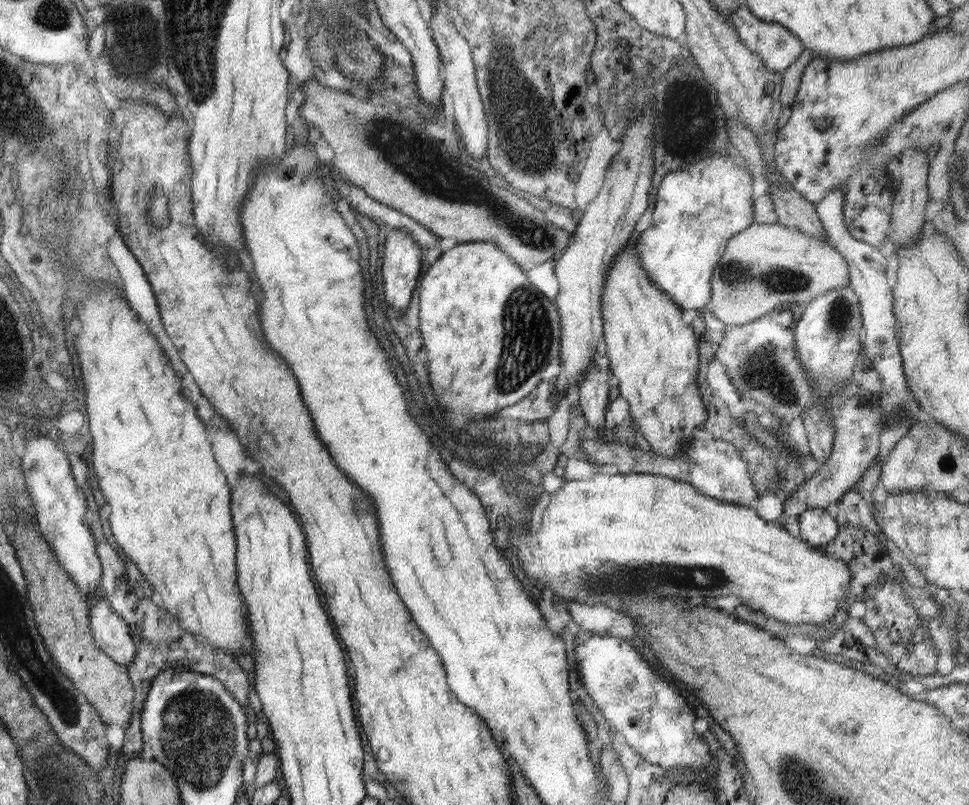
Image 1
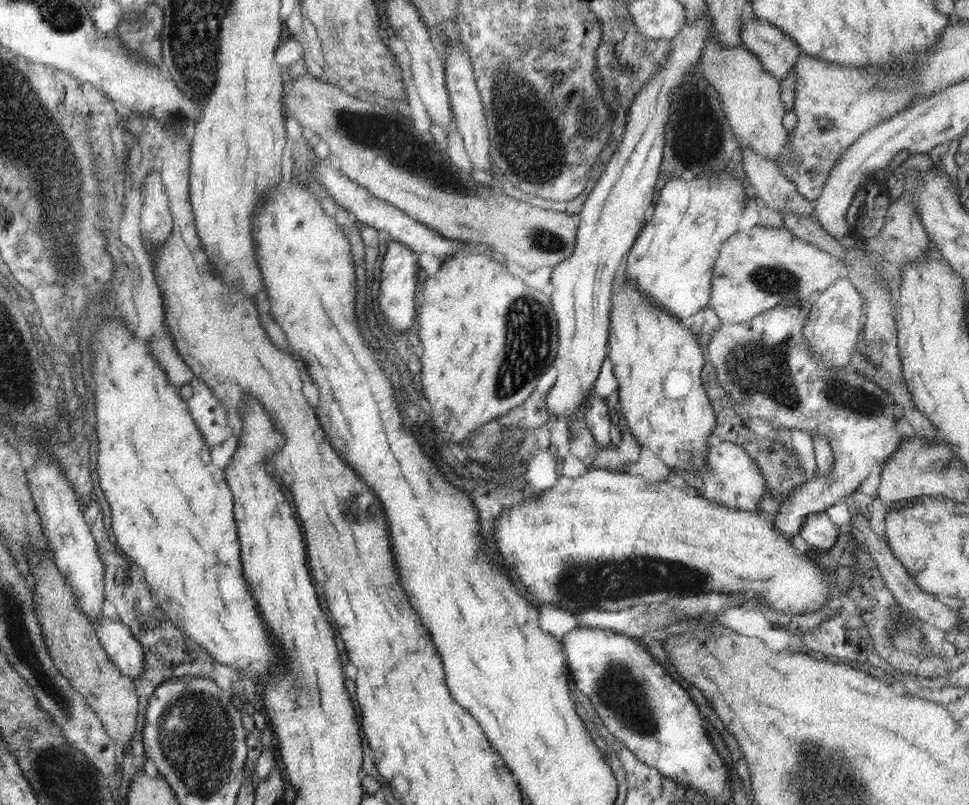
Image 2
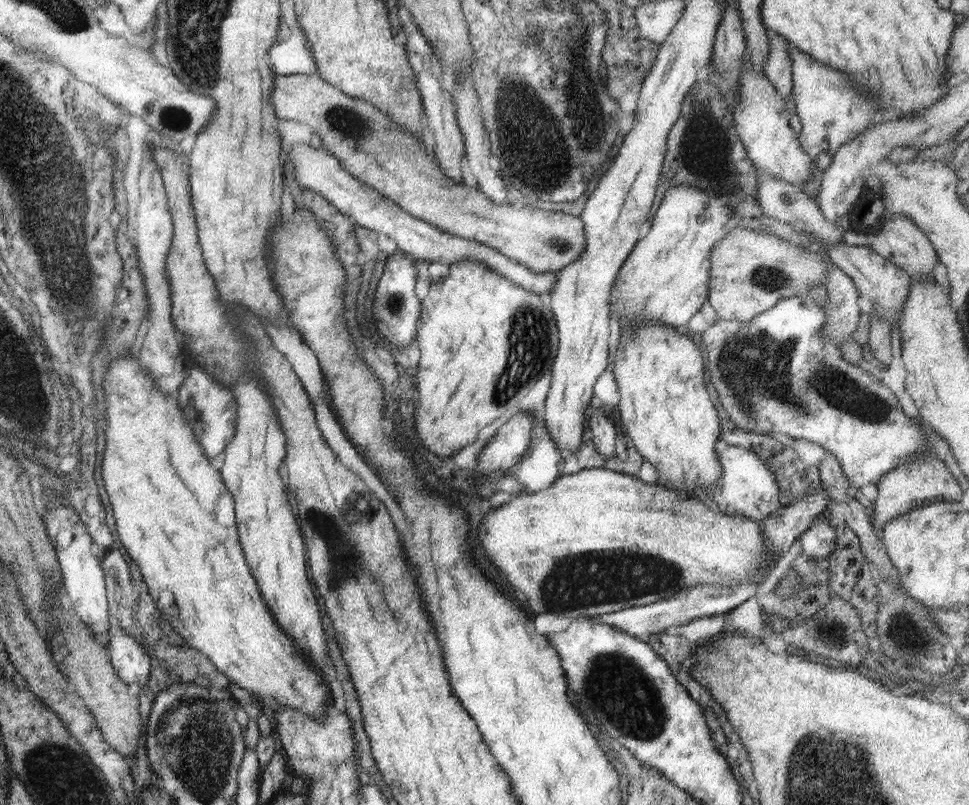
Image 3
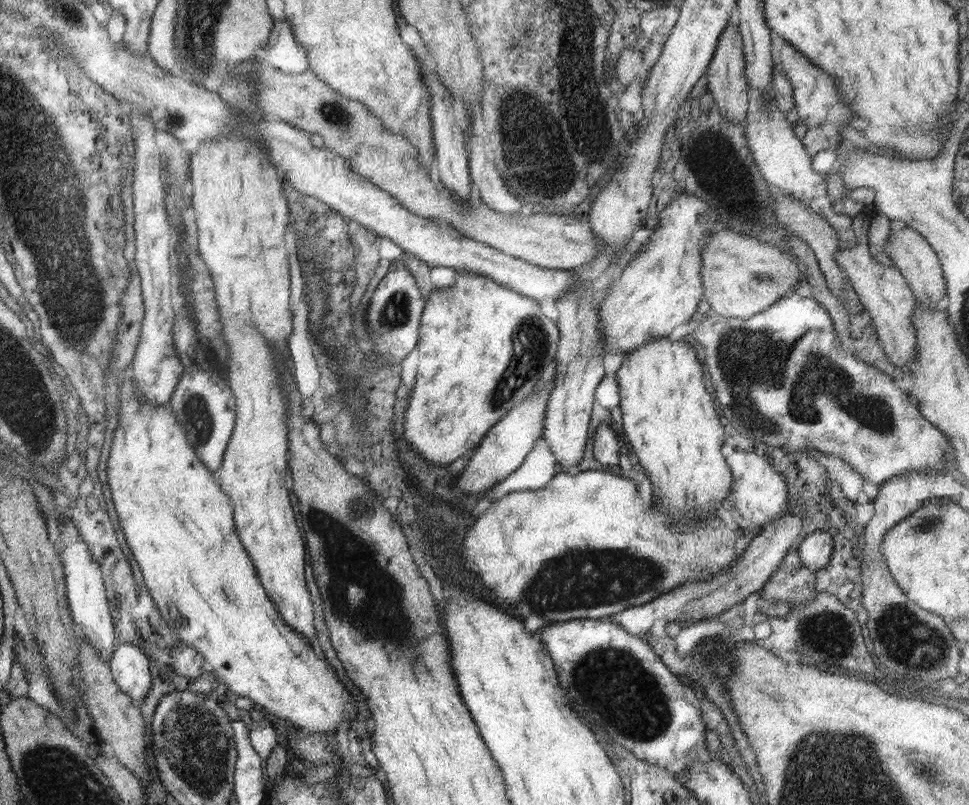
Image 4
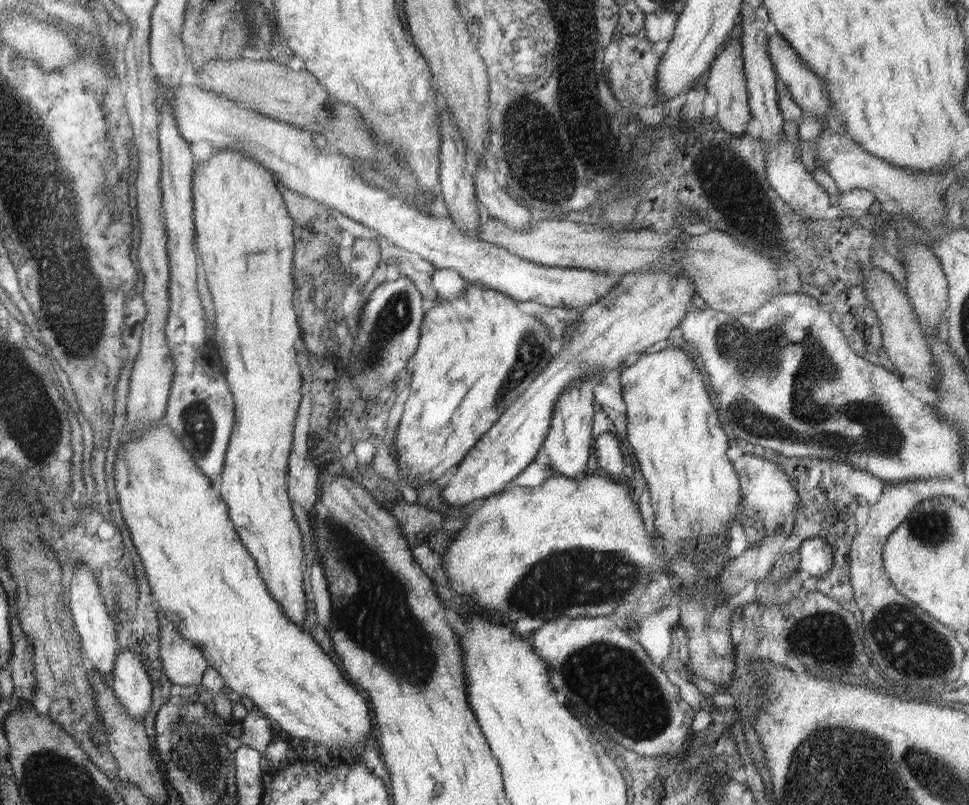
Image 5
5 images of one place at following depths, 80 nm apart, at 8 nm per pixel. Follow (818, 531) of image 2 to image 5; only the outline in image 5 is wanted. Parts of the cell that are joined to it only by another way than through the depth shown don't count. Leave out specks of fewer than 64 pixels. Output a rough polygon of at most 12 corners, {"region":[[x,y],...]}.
{"region":[[808,538],[797,551],[804,576],[821,577],[833,565],[833,548]]}

